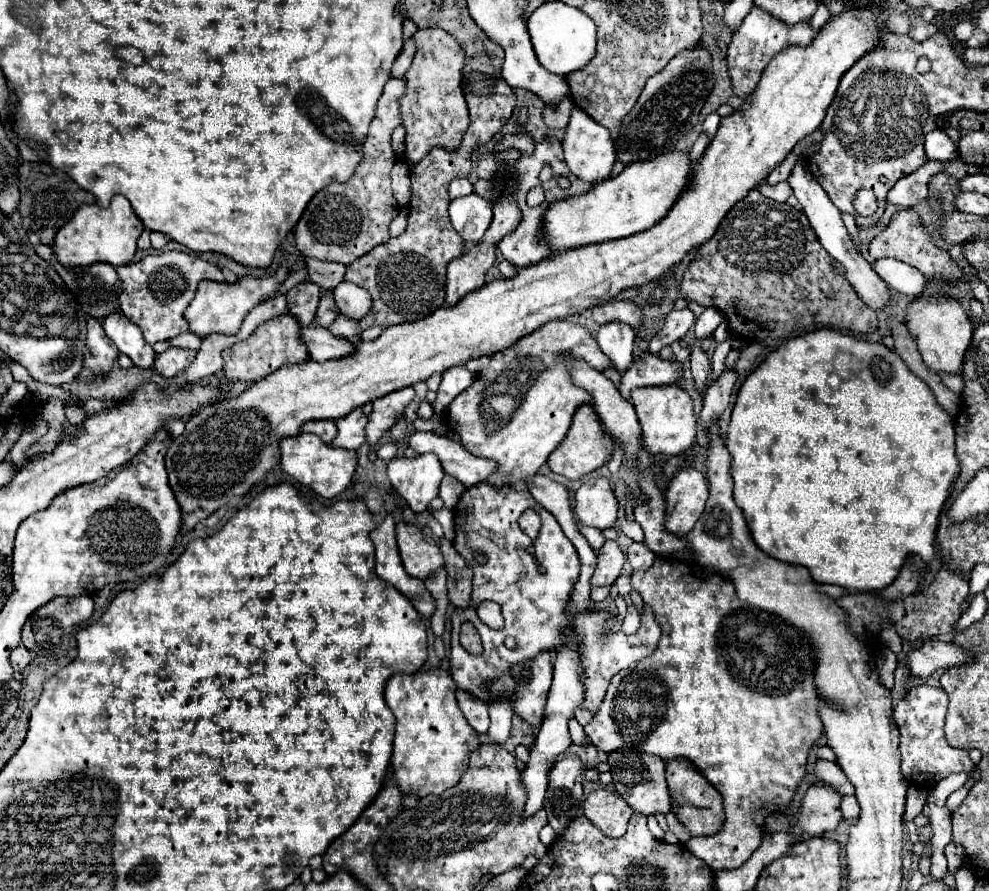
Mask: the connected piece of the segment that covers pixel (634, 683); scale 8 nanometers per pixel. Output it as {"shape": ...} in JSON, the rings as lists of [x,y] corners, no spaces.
{"shape":[[[654,559],[654,565],[648,571],[635,571],[631,576],[631,584],[644,599],[644,603],[652,609],[660,629],[662,629],[662,637],[658,641],[658,647],[654,649],[652,655],[648,655],[646,659],[630,665],[628,669],[622,669],[620,673],[616,673],[610,681],[608,693],[598,709],[598,713],[592,717],[592,721],[584,727],[586,735],[590,737],[590,741],[610,753],[614,749],[622,749],[622,747],[630,747],[630,749],[642,749],[646,753],[654,753],[658,757],[662,757],[664,761],[670,761],[674,757],[686,757],[690,759],[696,769],[700,769],[704,773],[704,777],[720,791],[720,795],[724,797],[724,823],[722,829],[712,836],[692,837],[686,847],[690,849],[690,853],[694,853],[696,857],[702,857],[702,861],[706,861],[714,871],[722,871],[722,869],[738,869],[754,851],[756,847],[762,843],[762,831],[764,831],[764,813],[770,811],[784,811],[798,787],[798,783],[804,777],[804,765],[808,761],[808,749],[818,741],[820,733],[822,733],[822,721],[818,719],[816,713],[816,703],[818,697],[814,695],[814,685],[812,685],[812,675],[814,675],[814,661],[812,661],[812,653],[808,647],[808,641],[790,625],[786,625],[786,621],[750,607],[748,603],[740,601],[734,593],[734,585],[730,581],[726,581],[722,575],[716,573],[708,573],[704,569],[700,569],[698,565],[692,563],[670,563],[666,559]]]}

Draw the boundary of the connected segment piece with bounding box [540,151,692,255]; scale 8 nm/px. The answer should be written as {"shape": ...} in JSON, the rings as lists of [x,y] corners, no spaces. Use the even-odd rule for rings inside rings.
{"shape":[[[676,151],[654,157],[654,161],[640,161],[628,165],[618,177],[604,179],[598,185],[592,185],[588,193],[552,201],[542,217],[540,235],[542,239],[546,239],[546,245],[554,255],[574,247],[602,243],[646,231],[668,213],[672,203],[686,189],[690,171],[690,159],[684,153]]]}

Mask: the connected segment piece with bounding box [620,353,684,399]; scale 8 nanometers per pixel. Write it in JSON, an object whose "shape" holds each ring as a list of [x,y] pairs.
{"shape":[[[642,353],[634,359],[628,373],[622,375],[620,393],[628,399],[634,387],[662,387],[662,385],[676,385],[684,375],[684,367],[680,361],[664,361],[658,355]]]}

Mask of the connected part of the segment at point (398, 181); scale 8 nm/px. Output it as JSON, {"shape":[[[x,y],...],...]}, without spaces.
{"shape":[[[400,159],[391,170],[392,191],[400,207],[408,207],[410,201],[410,169]]]}

